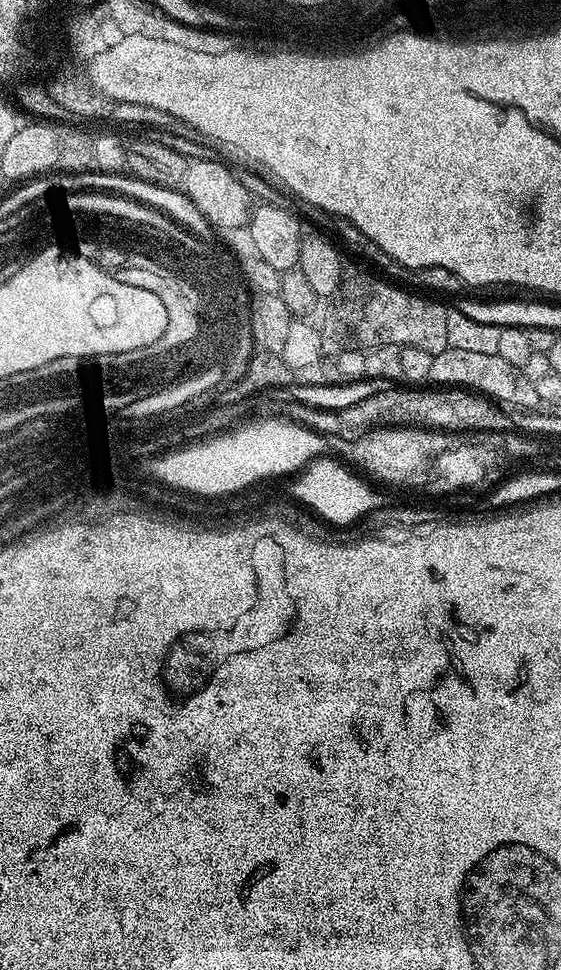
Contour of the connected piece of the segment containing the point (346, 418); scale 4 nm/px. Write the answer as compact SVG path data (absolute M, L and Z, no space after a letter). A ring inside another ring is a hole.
M391 386L352 406L352 412L340 416L340 428L356 428L366 434L373 428L437 429L441 432L485 432L504 434L510 428L510 416L488 397L471 390L451 386Z

